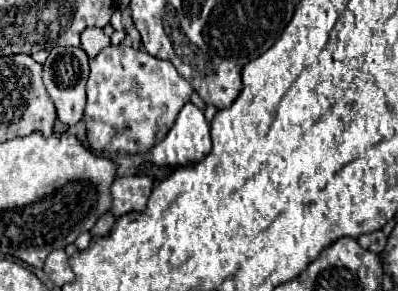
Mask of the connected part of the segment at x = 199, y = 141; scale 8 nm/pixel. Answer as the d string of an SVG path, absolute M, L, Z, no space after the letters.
M187 102L167 136L149 154L159 166L187 166L201 162L211 152L209 122L195 104Z

